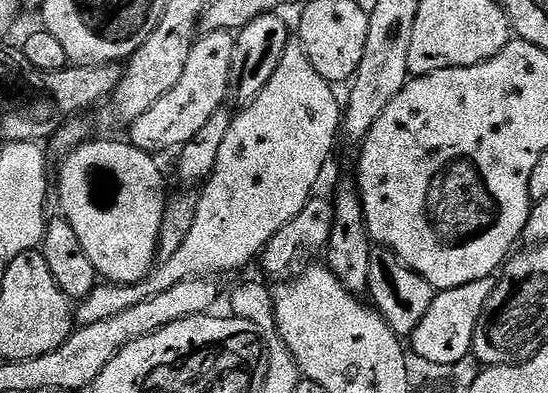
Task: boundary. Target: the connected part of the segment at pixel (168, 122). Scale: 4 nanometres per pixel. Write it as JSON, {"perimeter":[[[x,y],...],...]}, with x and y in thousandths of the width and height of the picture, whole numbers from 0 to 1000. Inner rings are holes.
{"perimeter":[[[422,79],[365,89],[350,112],[347,155],[339,155],[339,176],[325,204],[325,216],[318,216],[318,226],[310,226],[303,247],[281,257],[281,267],[274,267],[274,277],[266,277],[266,288],[259,288],[259,298],[252,298],[237,318],[241,372],[277,389],[283,387],[283,374],[299,384],[305,374],[327,379],[345,364],[354,338],[361,338],[361,328],[369,328],[369,318],[376,318],[376,308],[391,298],[394,280],[411,270],[416,252],[420,155],[427,155],[429,112],[431,92]]]}

